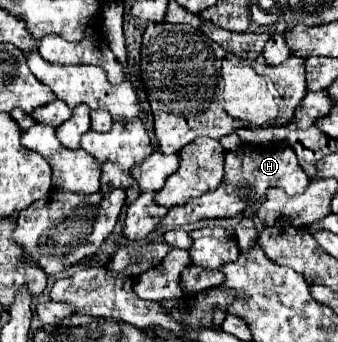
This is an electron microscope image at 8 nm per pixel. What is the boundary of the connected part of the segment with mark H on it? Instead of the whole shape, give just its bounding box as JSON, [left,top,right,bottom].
[163,143,309,229]

